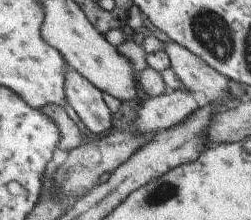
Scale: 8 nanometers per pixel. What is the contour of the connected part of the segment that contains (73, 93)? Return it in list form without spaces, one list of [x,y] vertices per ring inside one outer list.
[[[69,68],[65,73],[67,104],[75,109],[81,123],[93,133],[105,133],[111,129],[112,114],[102,91],[77,70]]]

